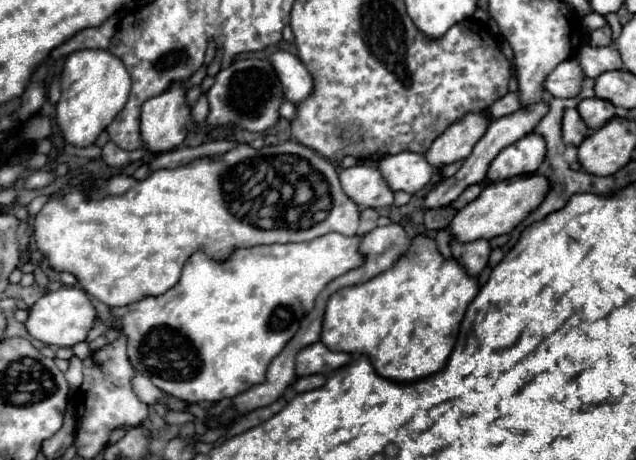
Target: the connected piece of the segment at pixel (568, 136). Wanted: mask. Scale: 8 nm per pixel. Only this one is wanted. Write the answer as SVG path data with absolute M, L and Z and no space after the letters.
M575 107L565 109L561 127L563 127L563 141L565 141L565 145L581 145L581 141L589 133L589 129L585 127L585 123L579 117L579 113L577 113Z

